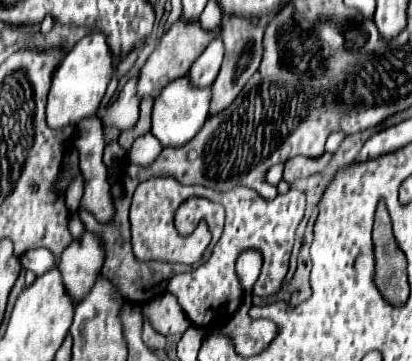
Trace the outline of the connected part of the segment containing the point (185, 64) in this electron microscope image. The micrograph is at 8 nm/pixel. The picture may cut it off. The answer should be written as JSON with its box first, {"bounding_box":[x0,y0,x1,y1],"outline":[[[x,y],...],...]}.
{"bounding_box":[139,20,221,98],"outline":[[[177,20],[165,34],[163,38],[159,40],[155,52],[149,56],[147,64],[143,66],[141,74],[139,74],[139,94],[141,98],[143,96],[159,96],[159,92],[163,90],[163,86],[169,82],[169,80],[175,80],[175,78],[181,78],[189,72],[189,68],[193,66],[193,62],[201,56],[201,52],[207,48],[207,44],[219,36],[219,30],[221,26],[217,26],[215,30],[205,30],[201,28],[199,22],[189,22],[189,20]]]}

